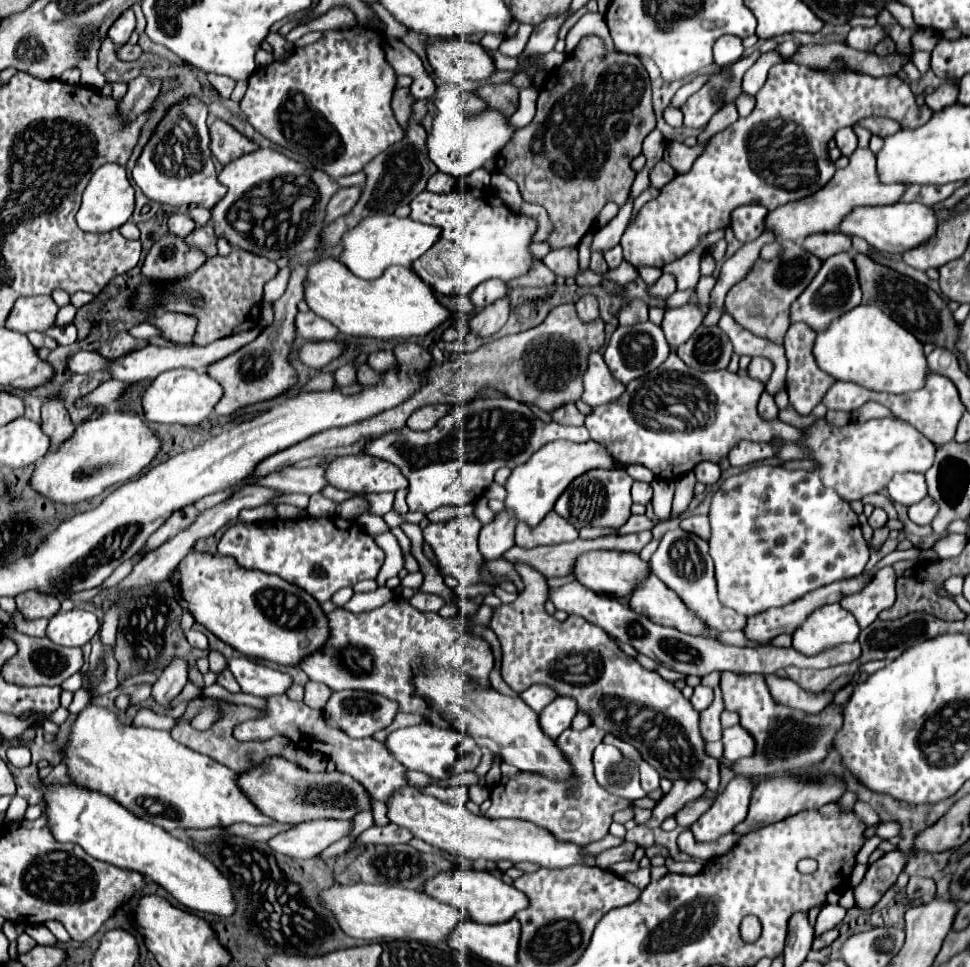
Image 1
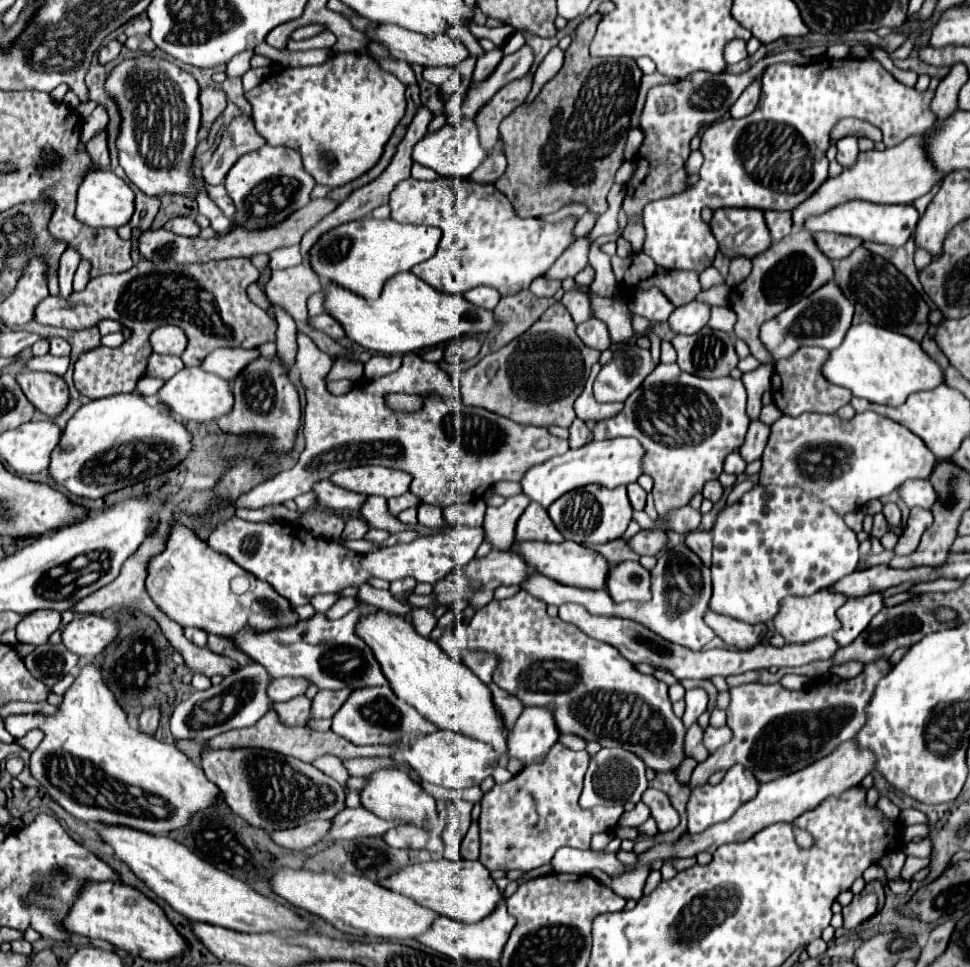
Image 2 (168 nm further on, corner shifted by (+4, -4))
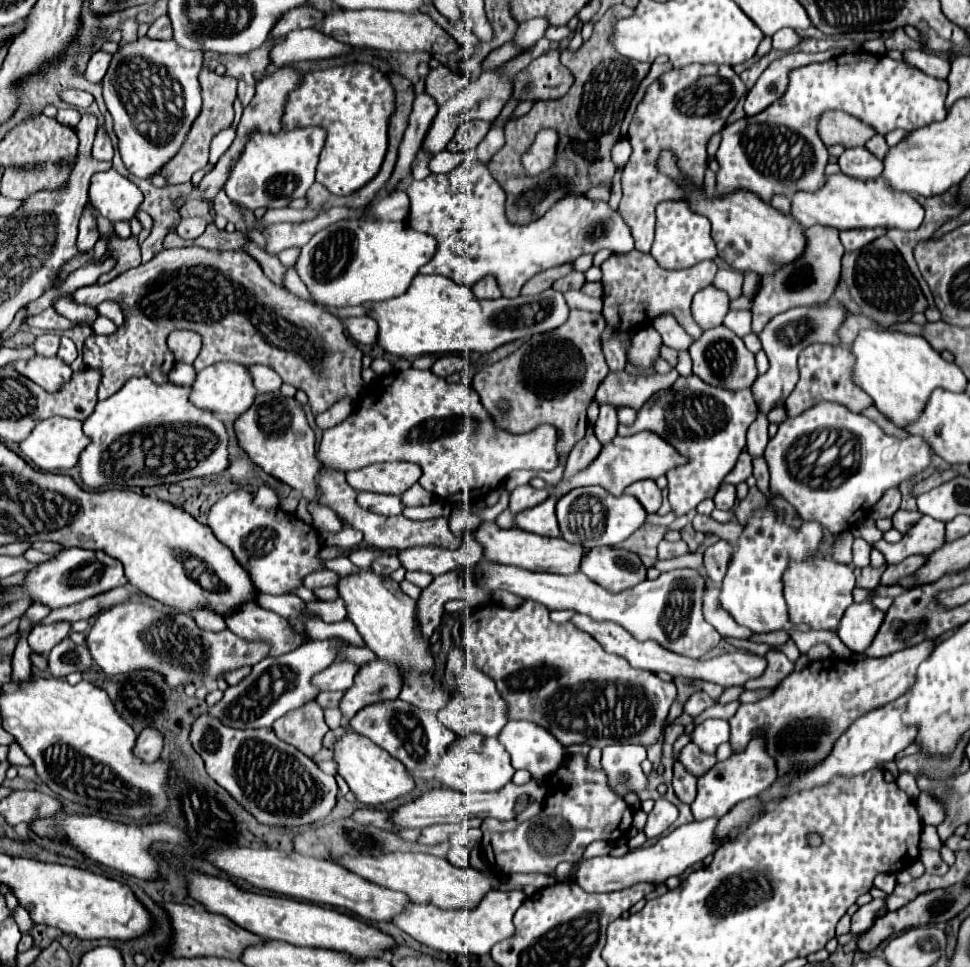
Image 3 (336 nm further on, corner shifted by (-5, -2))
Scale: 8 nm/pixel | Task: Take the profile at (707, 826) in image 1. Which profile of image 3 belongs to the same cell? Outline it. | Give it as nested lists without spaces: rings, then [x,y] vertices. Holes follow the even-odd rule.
[[[754,738],[742,754],[732,754],[728,760],[718,762],[704,776],[698,778],[698,796],[692,802],[694,820],[704,820],[710,816],[722,818],[738,802],[748,800],[748,798],[756,798],[758,794],[768,790],[772,786],[772,782],[776,782],[778,772],[776,772],[774,760],[766,754],[762,742],[764,742],[762,738]]]

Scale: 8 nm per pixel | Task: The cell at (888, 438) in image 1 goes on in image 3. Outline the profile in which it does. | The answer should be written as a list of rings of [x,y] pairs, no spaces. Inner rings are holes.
[[[818,402],[796,418],[786,418],[776,436],[770,438],[764,458],[770,468],[770,494],[782,496],[792,504],[804,520],[818,520],[824,528],[834,532],[846,532],[852,524],[866,518],[866,512],[882,498],[890,488],[898,488],[900,482],[922,474],[932,462],[932,446],[922,436],[894,438],[888,436],[874,420],[854,414],[834,402]]]

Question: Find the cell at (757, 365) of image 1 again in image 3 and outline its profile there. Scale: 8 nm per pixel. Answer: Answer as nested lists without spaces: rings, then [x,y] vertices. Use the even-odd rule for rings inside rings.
[[[758,412],[756,420],[748,428],[746,440],[748,440],[746,448],[748,448],[750,456],[762,456],[764,454],[764,448],[768,444],[768,416],[764,412]]]

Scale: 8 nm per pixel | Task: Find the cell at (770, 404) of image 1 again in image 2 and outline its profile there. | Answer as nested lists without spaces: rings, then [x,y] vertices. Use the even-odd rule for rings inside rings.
[[[755,420],[749,426],[749,432],[745,436],[745,444],[739,448],[739,454],[747,460],[747,462],[755,462],[761,458],[763,448],[767,444],[767,436],[769,436],[769,426],[765,426],[763,422]]]

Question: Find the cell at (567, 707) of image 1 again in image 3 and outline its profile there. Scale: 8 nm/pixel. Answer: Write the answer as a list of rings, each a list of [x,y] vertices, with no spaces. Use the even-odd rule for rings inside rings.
[[[510,720],[498,736],[512,756],[512,766],[528,770],[534,778],[548,778],[564,758],[564,746],[544,728],[530,720]]]

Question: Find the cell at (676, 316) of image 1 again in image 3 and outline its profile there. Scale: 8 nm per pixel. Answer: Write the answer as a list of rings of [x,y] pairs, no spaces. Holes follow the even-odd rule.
[[[708,286],[700,290],[692,300],[692,318],[702,330],[710,330],[714,326],[720,326],[726,312],[728,312],[728,294]]]

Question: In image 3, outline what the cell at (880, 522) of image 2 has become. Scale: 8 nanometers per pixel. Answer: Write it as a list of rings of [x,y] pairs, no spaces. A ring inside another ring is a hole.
[[[898,510],[894,516],[892,516],[892,528],[896,528],[898,532],[906,534],[918,520],[922,518],[920,512],[906,512],[906,510]]]

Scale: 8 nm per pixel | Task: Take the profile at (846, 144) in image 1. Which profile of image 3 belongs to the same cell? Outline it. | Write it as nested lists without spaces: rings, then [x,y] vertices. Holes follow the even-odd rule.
[[[864,146],[844,150],[844,154],[838,158],[838,164],[844,174],[858,178],[876,178],[882,174],[884,168],[882,162],[874,154],[870,154],[870,150],[866,150]]]

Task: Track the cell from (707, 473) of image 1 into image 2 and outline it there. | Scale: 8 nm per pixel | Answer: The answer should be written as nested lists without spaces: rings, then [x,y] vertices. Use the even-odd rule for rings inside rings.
[[[711,480],[709,484],[705,484],[705,488],[703,488],[703,498],[711,500],[711,502],[715,504],[721,496],[723,496],[723,486],[719,484],[719,480]]]

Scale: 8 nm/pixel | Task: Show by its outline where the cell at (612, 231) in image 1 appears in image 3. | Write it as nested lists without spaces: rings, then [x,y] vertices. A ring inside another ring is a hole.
[[[568,262],[568,264],[562,264],[558,268],[550,268],[550,270],[544,270],[542,274],[536,274],[534,278],[530,278],[530,282],[526,282],[526,286],[522,288],[522,294],[528,296],[528,294],[540,294],[544,290],[548,290],[558,278],[566,276],[574,272],[574,264]]]

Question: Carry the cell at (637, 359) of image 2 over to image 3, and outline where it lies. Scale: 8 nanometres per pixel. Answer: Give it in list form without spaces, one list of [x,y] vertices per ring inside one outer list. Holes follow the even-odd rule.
[[[600,404],[600,416],[594,424],[594,434],[602,444],[610,442],[616,436],[618,418],[616,418],[616,406],[614,404]]]

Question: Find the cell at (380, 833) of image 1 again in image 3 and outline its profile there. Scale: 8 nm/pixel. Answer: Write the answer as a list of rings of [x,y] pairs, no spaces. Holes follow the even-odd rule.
[[[436,824],[436,826],[428,826],[420,832],[418,840],[416,842],[422,842],[422,844],[440,844],[444,840],[448,840],[448,836],[454,832],[454,826],[452,824]]]

